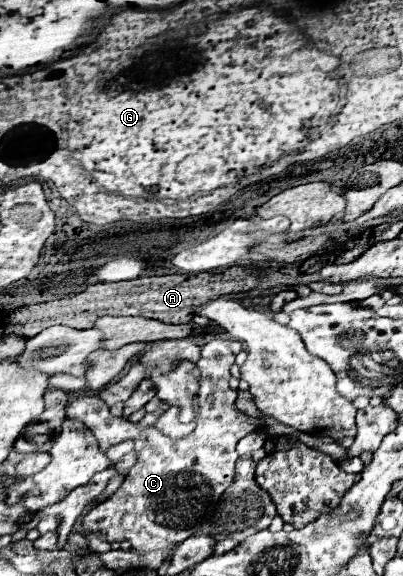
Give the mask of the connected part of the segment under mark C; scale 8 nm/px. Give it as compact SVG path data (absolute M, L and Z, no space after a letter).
M221 338L211 340L201 348L201 358L197 362L201 372L197 428L185 438L175 440L159 432L155 426L139 428L139 424L129 422L127 418L115 418L99 396L81 396L67 406L67 418L87 424L97 438L101 452L107 452L123 440L133 440L137 454L137 462L125 476L119 492L115 492L115 496L105 500L99 508L87 512L83 520L77 520L73 532L105 532L107 542L129 540L131 546L143 554L181 544L201 528L227 484L233 482L237 442L245 434L263 428L261 418L245 416L235 408L237 392L229 388L229 368L241 348L241 342Z

